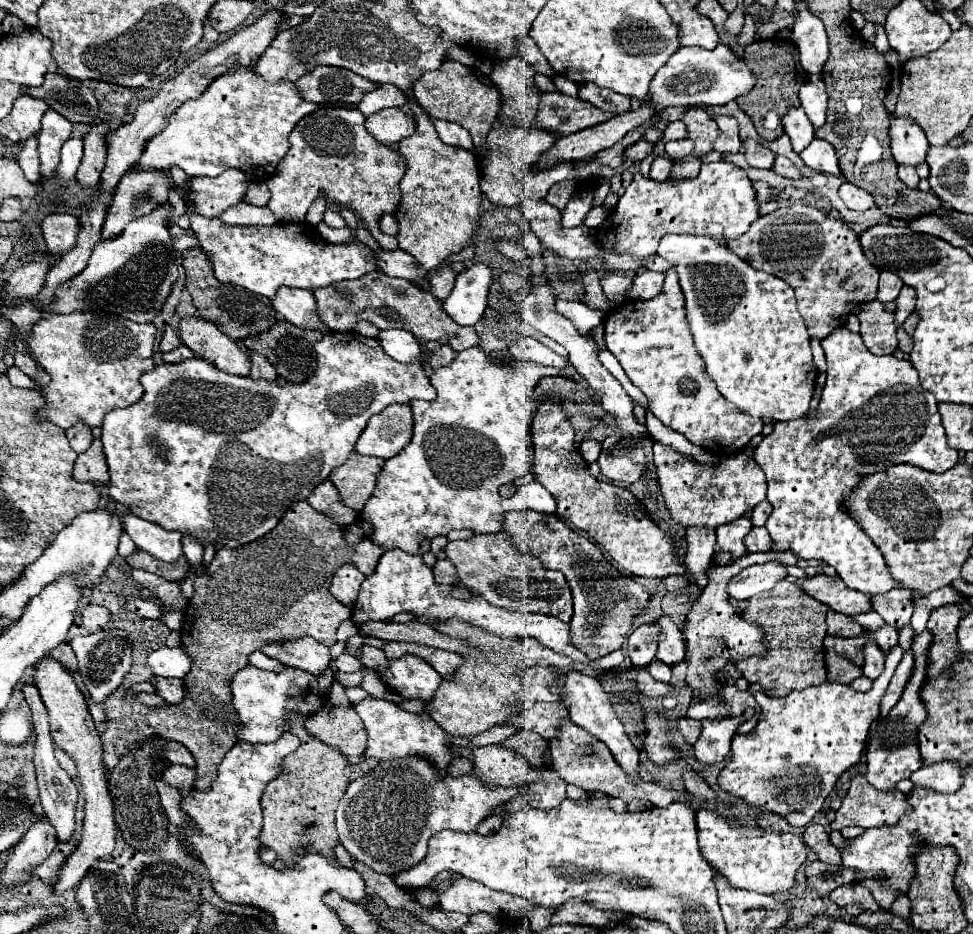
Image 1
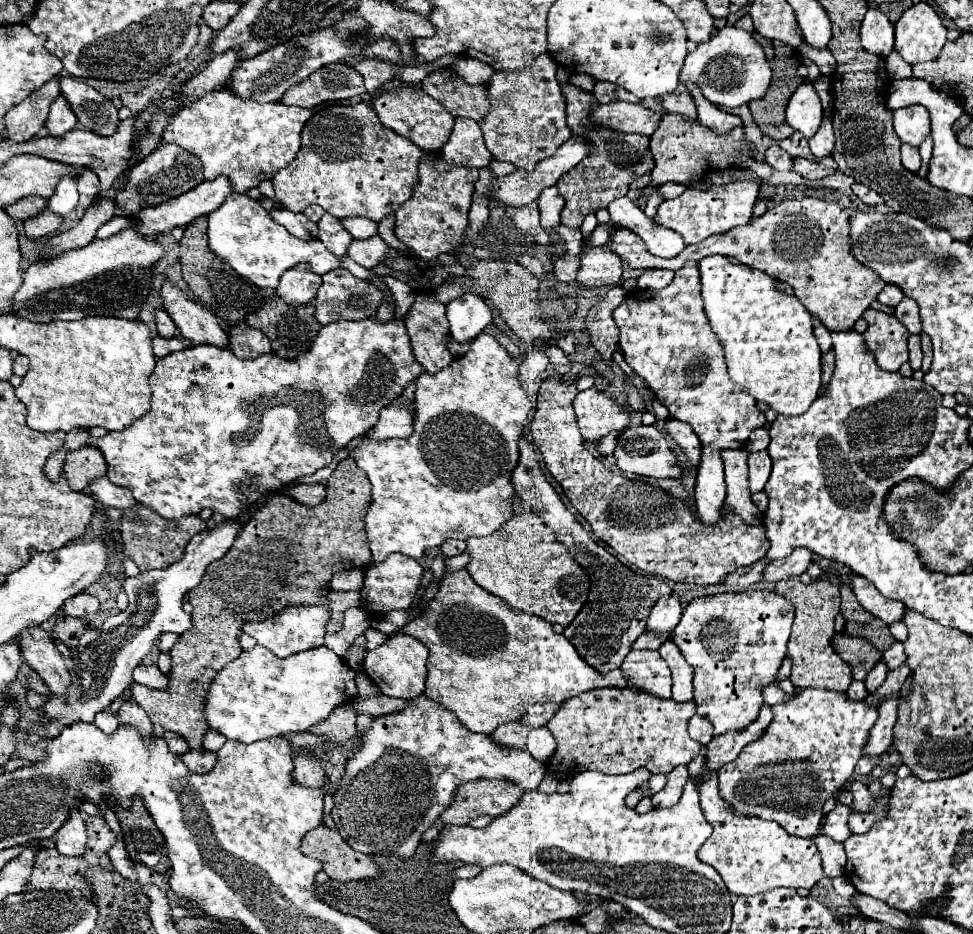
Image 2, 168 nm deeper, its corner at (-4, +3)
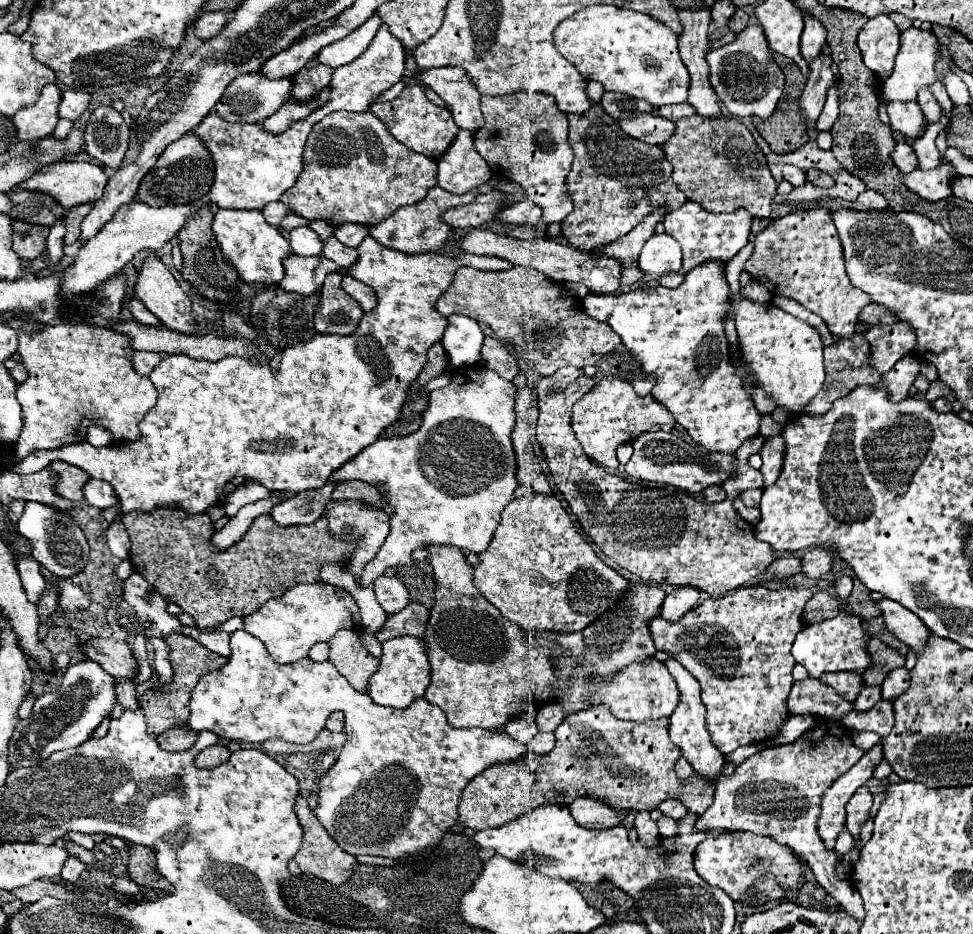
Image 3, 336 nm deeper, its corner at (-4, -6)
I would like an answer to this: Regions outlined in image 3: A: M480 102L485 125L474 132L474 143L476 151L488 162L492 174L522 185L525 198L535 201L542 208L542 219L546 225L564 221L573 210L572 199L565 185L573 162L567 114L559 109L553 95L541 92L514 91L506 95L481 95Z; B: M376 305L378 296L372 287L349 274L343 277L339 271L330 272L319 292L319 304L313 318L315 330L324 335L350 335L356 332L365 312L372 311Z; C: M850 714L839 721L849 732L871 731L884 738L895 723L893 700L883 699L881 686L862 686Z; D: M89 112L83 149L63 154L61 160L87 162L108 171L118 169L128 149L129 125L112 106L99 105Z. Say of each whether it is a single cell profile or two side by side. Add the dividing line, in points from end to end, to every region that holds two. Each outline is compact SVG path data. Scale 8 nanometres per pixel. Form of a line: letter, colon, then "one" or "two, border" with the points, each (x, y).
A: one
B: two, border (343, 277), (341, 279), (342, 288), (360, 305), (364, 312)
C: two, border (882, 698), (866, 710), (853, 710)
D: two, border (83, 148), (99, 160), (106, 169)

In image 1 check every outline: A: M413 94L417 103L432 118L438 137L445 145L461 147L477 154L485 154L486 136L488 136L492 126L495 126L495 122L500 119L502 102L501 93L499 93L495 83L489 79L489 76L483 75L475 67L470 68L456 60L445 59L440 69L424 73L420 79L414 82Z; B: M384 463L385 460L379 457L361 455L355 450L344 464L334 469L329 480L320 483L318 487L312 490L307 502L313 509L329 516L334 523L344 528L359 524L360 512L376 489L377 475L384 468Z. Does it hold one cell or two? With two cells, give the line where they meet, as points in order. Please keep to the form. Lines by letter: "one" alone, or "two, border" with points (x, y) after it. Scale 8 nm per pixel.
A: two, border (432, 118), (451, 120), (461, 124), (469, 132), (472, 150)
B: two, border (329, 479), (337, 488), (341, 500), (359, 513)

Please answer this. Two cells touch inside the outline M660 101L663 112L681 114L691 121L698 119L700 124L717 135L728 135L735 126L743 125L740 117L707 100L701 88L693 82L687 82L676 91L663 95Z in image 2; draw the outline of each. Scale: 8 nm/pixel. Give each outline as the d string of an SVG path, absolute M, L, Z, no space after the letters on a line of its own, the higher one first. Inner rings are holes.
M687 82L684 87L694 97L694 103L697 108L697 119L704 127L710 128L717 135L728 135L735 126L743 125L740 117L728 113L725 109L707 100L701 88L696 83Z
M680 86L676 91L667 95L663 95L660 101L663 112L681 114L685 119L696 121L697 108L694 103L694 97L684 86Z

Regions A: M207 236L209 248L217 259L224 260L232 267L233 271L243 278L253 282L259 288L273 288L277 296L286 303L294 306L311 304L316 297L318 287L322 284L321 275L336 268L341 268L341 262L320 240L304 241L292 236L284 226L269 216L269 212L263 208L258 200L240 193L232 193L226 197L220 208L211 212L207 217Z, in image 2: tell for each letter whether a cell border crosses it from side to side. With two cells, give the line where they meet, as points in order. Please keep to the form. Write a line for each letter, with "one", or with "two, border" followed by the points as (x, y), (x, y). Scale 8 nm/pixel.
A: two, border (320, 275), (305, 262), (300, 262), (285, 271), (279, 277), (277, 286), (274, 288)

